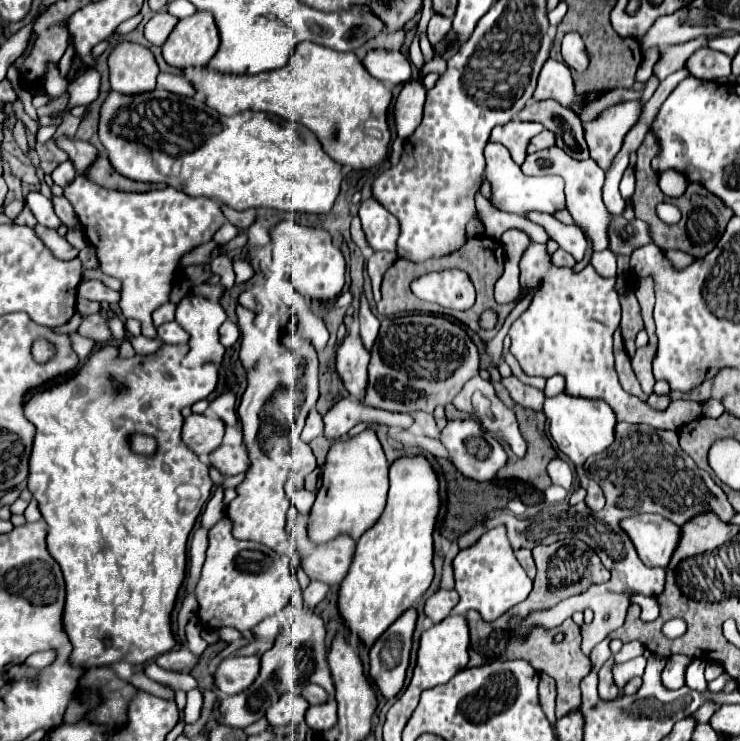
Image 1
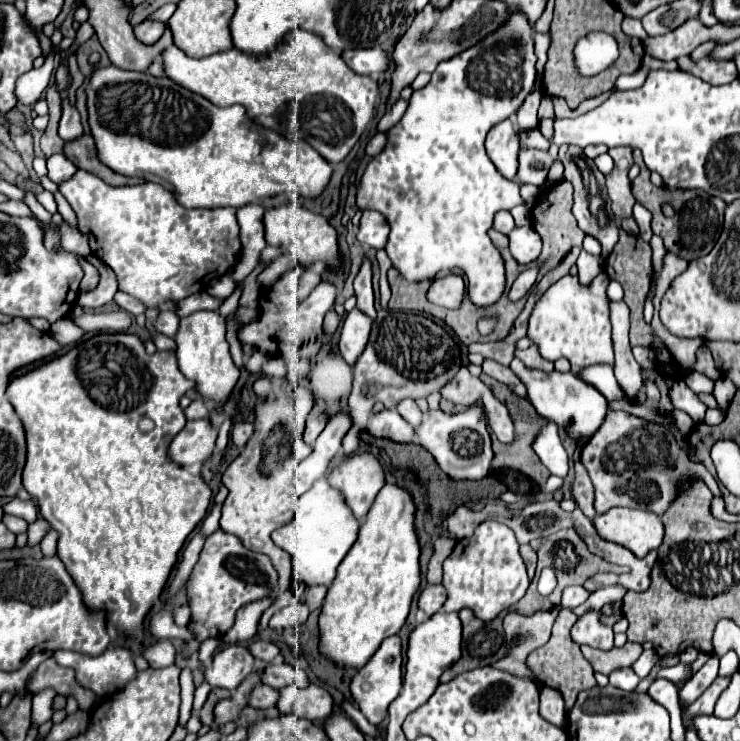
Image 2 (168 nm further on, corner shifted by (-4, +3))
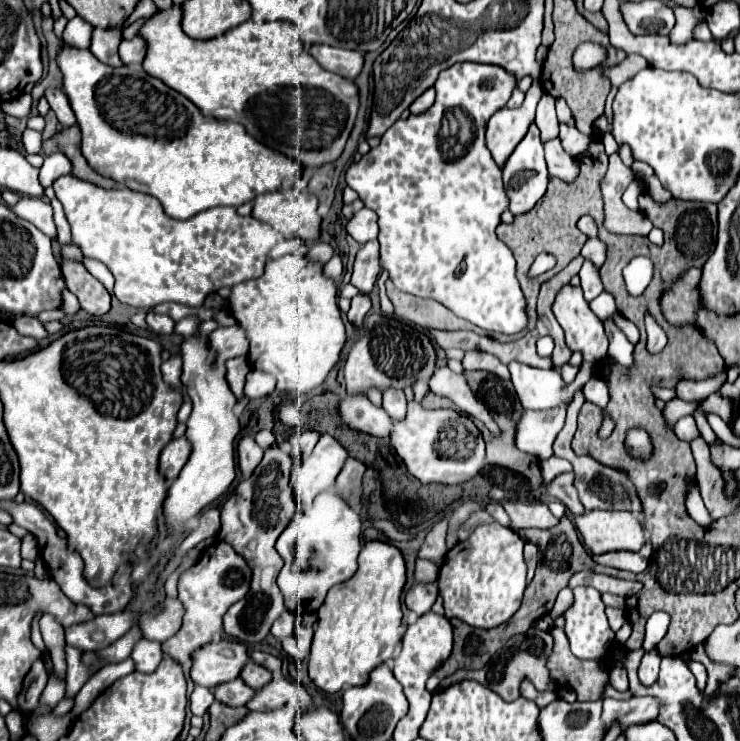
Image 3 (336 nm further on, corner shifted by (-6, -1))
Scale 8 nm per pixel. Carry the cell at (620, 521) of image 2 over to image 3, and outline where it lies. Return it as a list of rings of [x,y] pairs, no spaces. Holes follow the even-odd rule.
[[[590,510],[574,518],[574,526],[582,536],[584,546],[592,554],[612,550],[640,550],[646,542],[642,522],[630,512],[620,510]]]

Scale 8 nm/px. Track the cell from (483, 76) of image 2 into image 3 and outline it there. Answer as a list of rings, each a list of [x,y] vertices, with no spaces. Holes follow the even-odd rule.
[[[458,62],[454,66],[450,66],[448,70],[444,70],[434,88],[436,88],[436,102],[434,106],[426,112],[426,114],[420,114],[420,116],[408,116],[408,120],[398,120],[380,140],[380,146],[370,150],[368,154],[362,156],[360,162],[352,162],[350,168],[346,170],[346,182],[352,190],[358,192],[360,200],[364,202],[366,208],[372,208],[376,214],[378,214],[378,224],[380,224],[380,234],[378,234],[378,242],[380,242],[380,260],[382,260],[382,268],[388,270],[390,274],[390,280],[396,284],[396,288],[400,288],[402,292],[408,292],[408,294],[414,294],[414,296],[420,296],[420,298],[432,298],[440,304],[444,304],[446,308],[450,308],[456,316],[488,330],[488,332],[502,332],[502,334],[518,334],[522,332],[526,326],[528,326],[528,316],[526,316],[526,298],[520,290],[520,284],[518,284],[518,278],[516,278],[516,260],[514,260],[514,254],[508,250],[508,246],[504,242],[498,240],[496,236],[496,226],[500,224],[500,214],[508,208],[508,196],[504,192],[504,186],[502,186],[502,170],[500,166],[494,162],[490,150],[486,148],[486,142],[484,142],[484,130],[486,130],[486,122],[490,120],[490,116],[504,108],[512,90],[516,86],[516,80],[506,74],[502,68],[496,68],[496,66],[488,66],[488,64],[476,64],[476,62]],[[444,124],[450,124],[448,130],[464,130],[466,132],[466,138],[464,138],[464,144],[458,152],[452,152],[452,148],[448,146],[448,140],[452,138],[458,138],[458,136],[444,136],[444,146],[442,146],[442,126]]]

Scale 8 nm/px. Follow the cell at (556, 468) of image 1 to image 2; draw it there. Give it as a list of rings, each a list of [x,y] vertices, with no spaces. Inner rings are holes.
[[[548,422],[540,430],[540,434],[538,434],[538,438],[536,438],[532,448],[538,454],[538,458],[542,460],[542,464],[550,470],[550,474],[566,478],[570,462],[568,462],[568,454],[564,450],[564,446],[560,442],[558,426],[554,422]]]

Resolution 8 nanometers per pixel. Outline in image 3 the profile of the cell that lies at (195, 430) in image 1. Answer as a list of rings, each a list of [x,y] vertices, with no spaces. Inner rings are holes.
[[[184,436],[168,442],[168,446],[162,450],[160,462],[158,462],[160,474],[164,476],[166,482],[174,482],[174,478],[178,478],[188,456],[190,456],[190,442]]]

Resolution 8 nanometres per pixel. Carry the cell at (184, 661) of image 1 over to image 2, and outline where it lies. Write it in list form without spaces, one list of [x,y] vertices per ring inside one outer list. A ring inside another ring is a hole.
[[[160,640],[152,646],[148,646],[142,656],[148,660],[152,668],[166,668],[176,662],[176,648],[170,640]]]

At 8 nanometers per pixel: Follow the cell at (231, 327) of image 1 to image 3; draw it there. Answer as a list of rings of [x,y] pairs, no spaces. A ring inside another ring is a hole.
[[[284,254],[280,258],[266,262],[266,272],[242,284],[232,286],[228,298],[268,298],[268,308],[248,310],[242,318],[242,330],[250,342],[248,348],[248,362],[254,370],[268,372],[276,378],[276,390],[280,392],[310,392],[318,388],[328,372],[340,358],[340,350],[346,344],[346,328],[342,322],[340,308],[336,304],[336,282],[324,276],[324,266],[320,262],[310,262],[306,256],[300,254]]]

